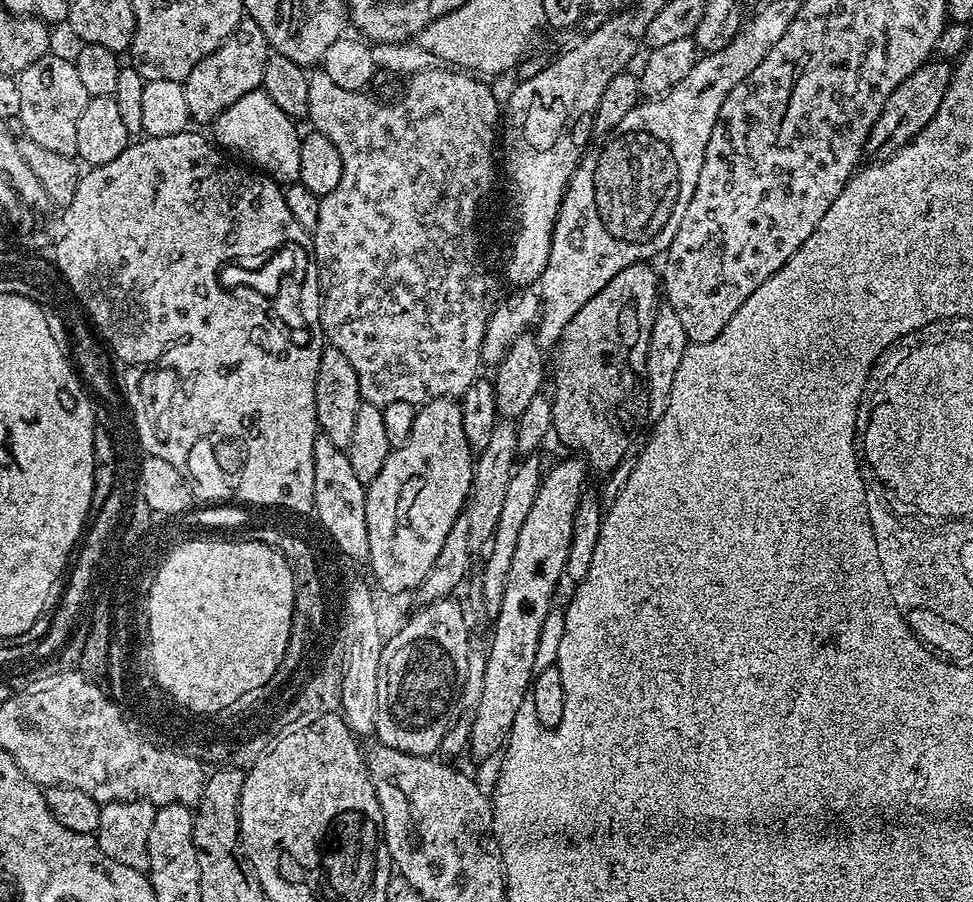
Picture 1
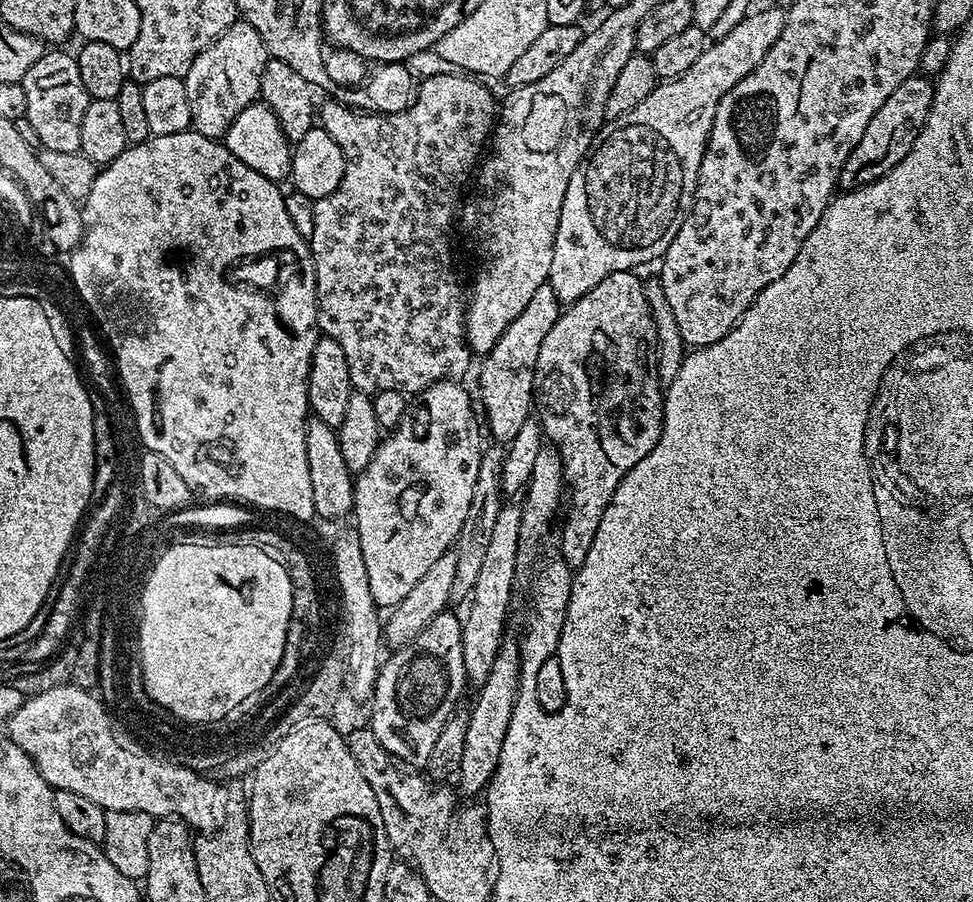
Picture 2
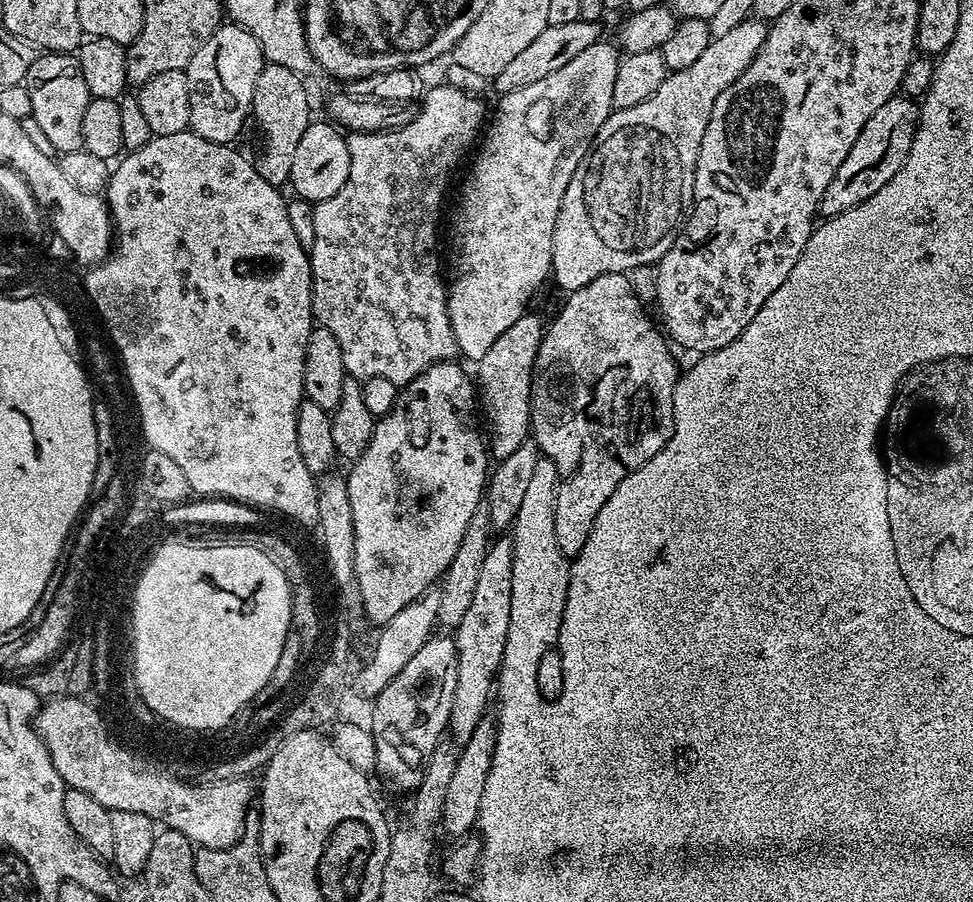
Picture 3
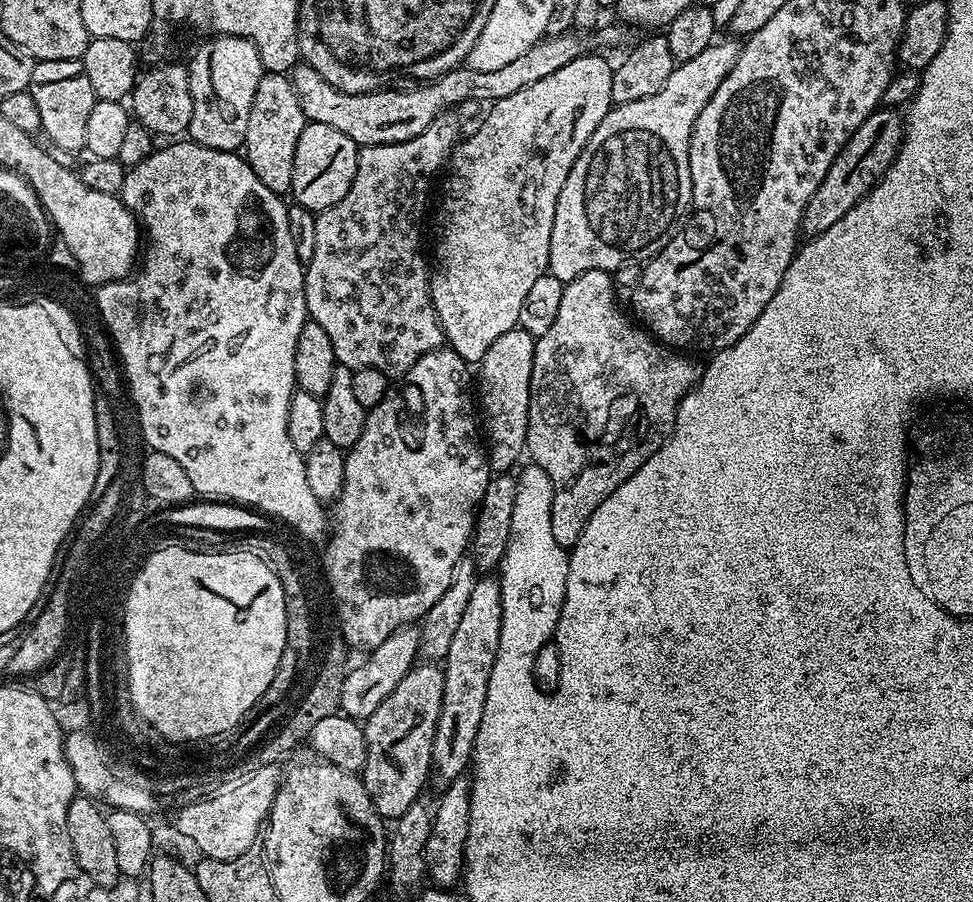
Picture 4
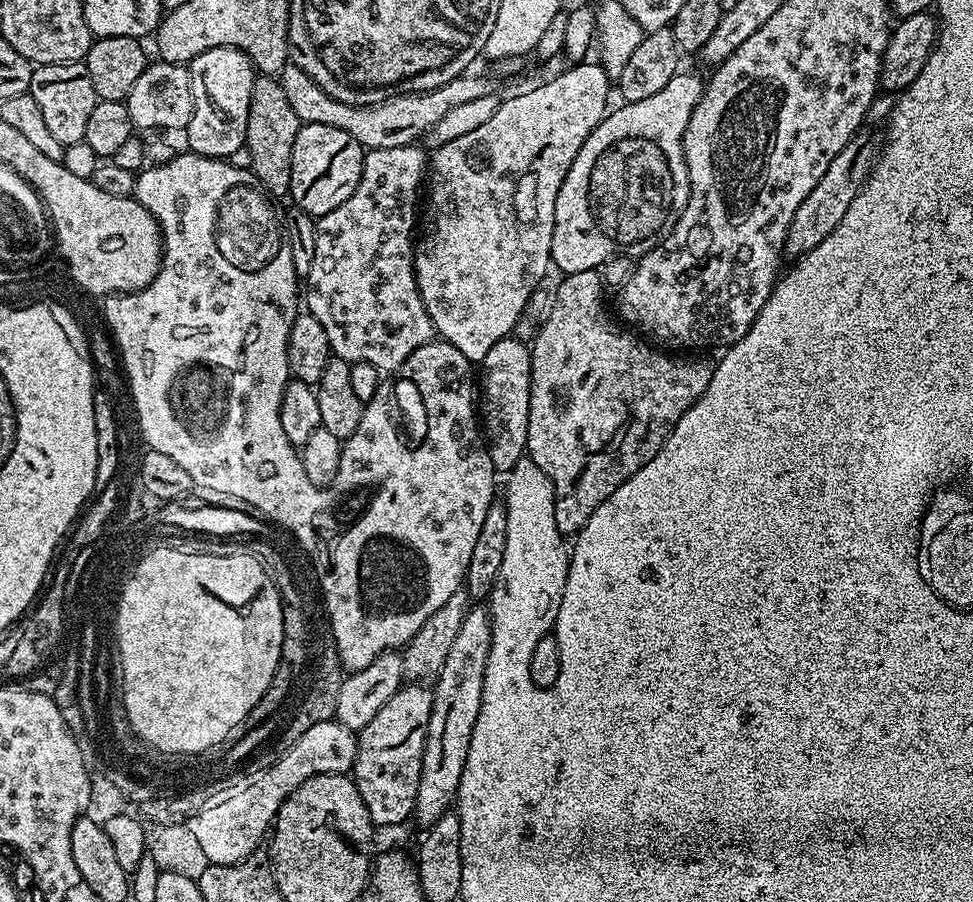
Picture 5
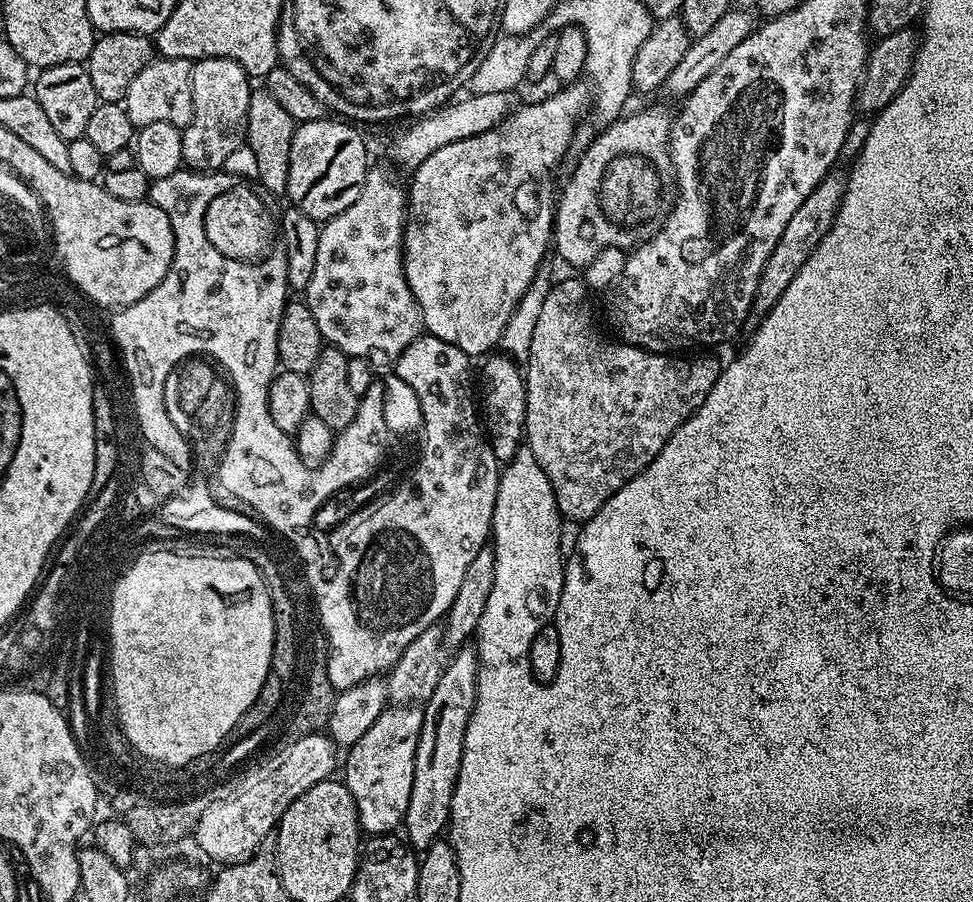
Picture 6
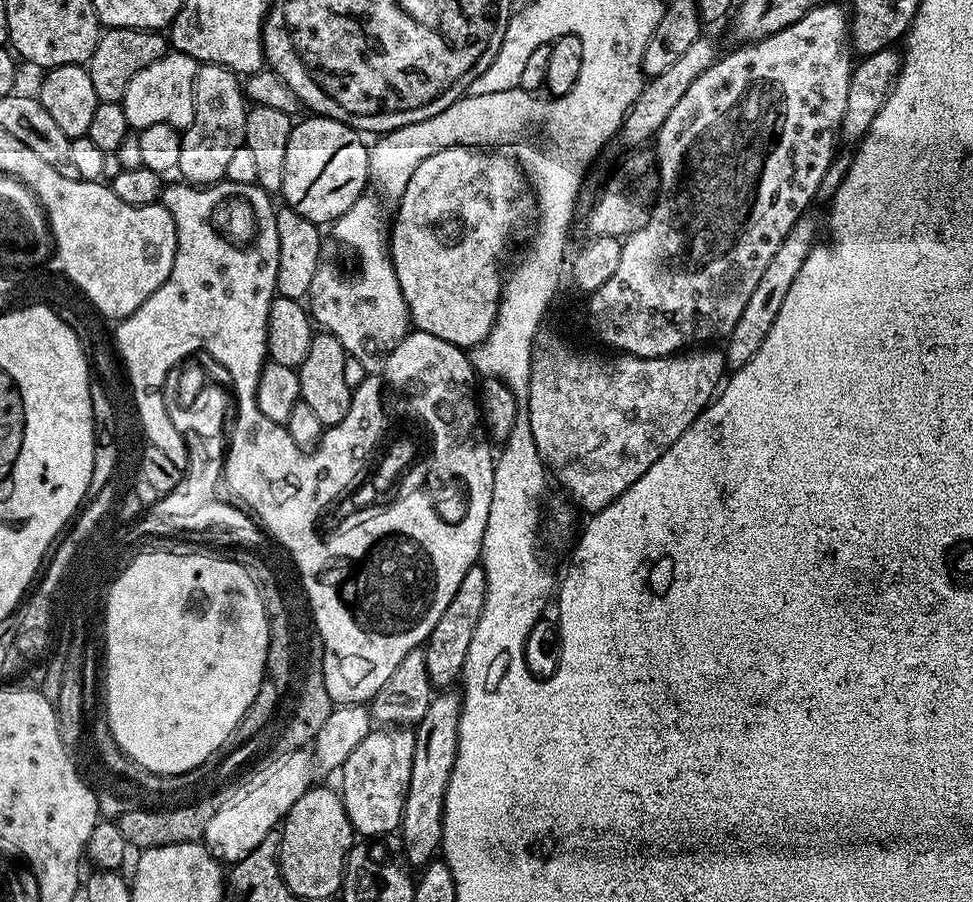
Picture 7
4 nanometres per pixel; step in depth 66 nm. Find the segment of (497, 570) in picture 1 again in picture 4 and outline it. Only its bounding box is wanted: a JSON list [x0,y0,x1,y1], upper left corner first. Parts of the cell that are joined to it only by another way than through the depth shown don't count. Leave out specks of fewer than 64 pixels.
[432,574,502,782]

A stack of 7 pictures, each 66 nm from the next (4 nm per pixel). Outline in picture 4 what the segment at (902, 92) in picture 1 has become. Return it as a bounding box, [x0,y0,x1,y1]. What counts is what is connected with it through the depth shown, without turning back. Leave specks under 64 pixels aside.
[800,107,905,238]

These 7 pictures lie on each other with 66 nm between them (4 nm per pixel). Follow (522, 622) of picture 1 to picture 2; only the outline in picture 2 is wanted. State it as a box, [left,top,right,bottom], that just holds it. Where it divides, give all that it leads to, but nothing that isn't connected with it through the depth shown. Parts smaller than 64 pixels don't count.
[454,639,520,798]

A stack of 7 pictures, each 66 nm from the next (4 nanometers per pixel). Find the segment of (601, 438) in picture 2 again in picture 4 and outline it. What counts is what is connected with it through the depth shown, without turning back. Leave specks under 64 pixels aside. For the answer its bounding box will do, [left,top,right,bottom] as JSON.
[526,270,701,550]

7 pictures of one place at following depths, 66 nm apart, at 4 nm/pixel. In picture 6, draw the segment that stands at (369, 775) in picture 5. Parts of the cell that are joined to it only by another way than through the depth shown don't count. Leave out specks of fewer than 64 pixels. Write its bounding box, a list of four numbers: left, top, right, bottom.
[342,704,424,833]

